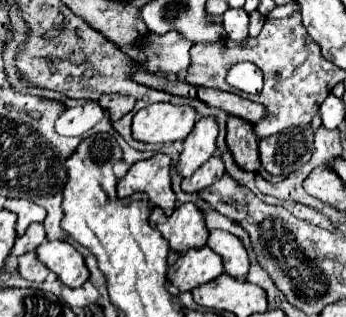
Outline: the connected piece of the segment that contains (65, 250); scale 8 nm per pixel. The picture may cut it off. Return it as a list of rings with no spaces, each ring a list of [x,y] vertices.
[[[48,241],[36,249],[38,259],[68,287],[82,287],[90,279],[84,257],[66,241]]]

